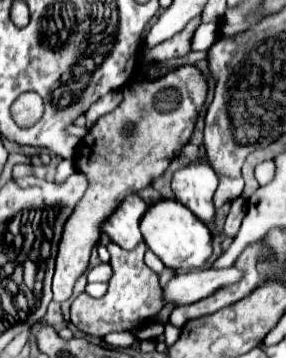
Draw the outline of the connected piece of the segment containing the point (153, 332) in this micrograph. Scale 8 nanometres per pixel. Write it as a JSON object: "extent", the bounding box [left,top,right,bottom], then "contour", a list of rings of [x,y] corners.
{"extent":[135,323,163,341],"contour":[[[151,323],[151,325],[143,325],[143,329],[139,329],[139,333],[135,333],[135,337],[139,341],[157,339],[161,333],[163,333],[163,323]]]}

